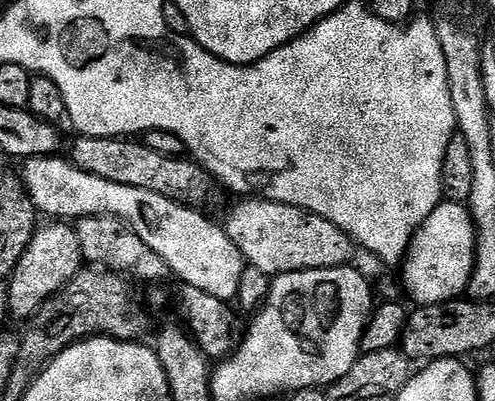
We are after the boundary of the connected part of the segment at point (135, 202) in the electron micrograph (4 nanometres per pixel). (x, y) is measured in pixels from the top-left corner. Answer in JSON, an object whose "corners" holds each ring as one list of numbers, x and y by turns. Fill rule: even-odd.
{"corners":[[39,156,25,159,20,175,30,198,34,201,39,213,50,220,77,220,79,218,97,218,109,216,119,218,123,224,133,230,160,260,164,260,167,271,179,278,182,286,200,288,200,292,208,292,208,296,237,299,240,288,240,278,244,267,242,254,232,244,232,240,226,234,221,225,218,226,210,218,205,218,201,209,195,208,184,202,177,202,168,196,160,196,160,192,152,192,148,188,134,188,132,184,120,184,116,180,106,180,104,176,98,176,90,171,84,171,75,162,66,156]]}

